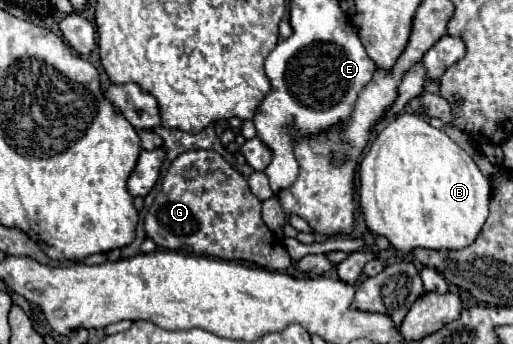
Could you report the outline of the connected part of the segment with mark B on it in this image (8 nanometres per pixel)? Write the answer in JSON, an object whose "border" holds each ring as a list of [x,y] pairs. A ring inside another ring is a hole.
{"border":[[[400,113],[390,119],[384,129],[372,141],[366,157],[360,163],[360,211],[366,227],[374,235],[382,235],[396,251],[412,253],[414,249],[430,251],[456,251],[472,245],[488,217],[490,183],[472,161],[472,157],[460,149],[444,131],[434,129],[424,117],[414,113]]]}

